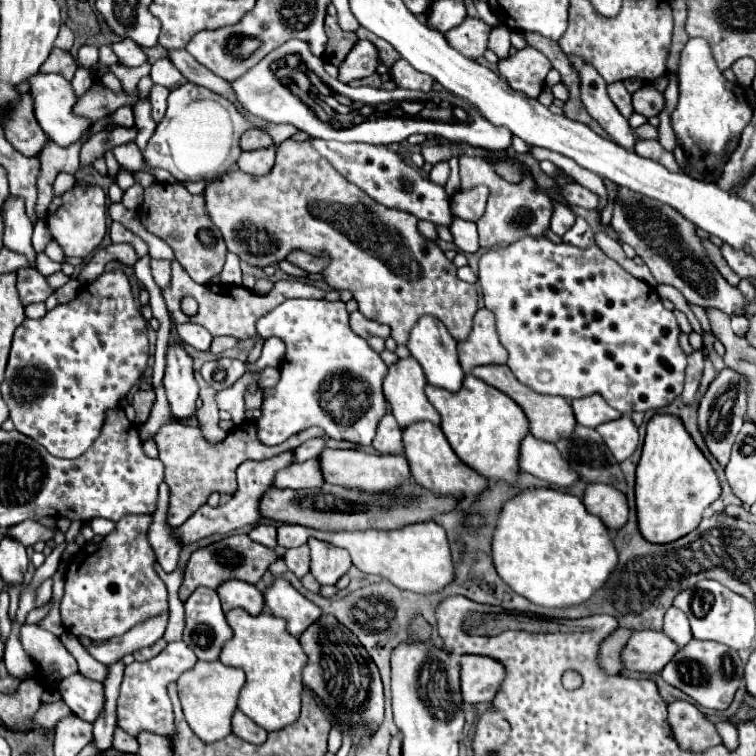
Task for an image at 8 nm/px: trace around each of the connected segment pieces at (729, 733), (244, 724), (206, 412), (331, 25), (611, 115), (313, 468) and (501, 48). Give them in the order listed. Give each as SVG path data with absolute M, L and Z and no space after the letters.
M717 722L717 730L723 738L723 746L727 746L729 750L733 750L737 746L737 728L729 722Z
M235 710L233 718L231 718L231 728L233 728L233 734L237 734L239 738L243 738L249 744L263 744L267 740L267 730L261 728L259 724L255 724L241 710Z
M195 373L195 380L199 385L199 396L203 400L203 406L197 410L197 420L199 420L199 430L201 436L209 442L209 444L219 444L219 440L225 440L227 432L223 432L219 428L219 408L215 404L215 392L213 388L209 388L209 384Z
M333 4L327 6L327 16L325 16L325 32L327 32L327 48L325 48L325 60L339 66L345 56L351 52L351 48L357 44L357 34L355 32L345 32L337 24L337 12Z
M567 56L567 58L579 74L579 80L581 80L579 96L581 96L581 102L583 102L585 110L591 114L593 120L597 120L601 124L601 128L617 144L631 150L635 146L637 138L635 138L629 122L621 116L621 112L617 112L615 104L611 102L611 98L607 94L605 80L601 80L599 72L593 66L585 64L581 60L581 56Z
M317 458L301 462L301 464L291 464L289 468L277 472L275 480L273 480L273 488L293 488L293 490L301 490L301 488L317 488L321 486L325 480L321 476L321 468Z
M495 26L489 34L489 50L493 50L497 54L499 60L503 60L505 56L509 56L511 50L511 42L509 42L509 34L511 30L507 26Z

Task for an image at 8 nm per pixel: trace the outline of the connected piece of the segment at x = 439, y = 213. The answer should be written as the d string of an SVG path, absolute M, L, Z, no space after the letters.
M319 138L311 140L311 144L319 150L321 156L325 156L337 168L337 172L341 172L341 176L345 176L349 182L359 186L379 204L387 208L411 212L419 220L429 220L435 226L447 226L447 228L451 226L451 210L449 210L449 198L445 194L445 188L431 182L429 178L423 178L415 166L407 164L391 148L373 146L373 144L325 142Z

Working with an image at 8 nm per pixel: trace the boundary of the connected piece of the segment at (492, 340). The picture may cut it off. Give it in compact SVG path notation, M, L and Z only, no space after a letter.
M481 308L473 318L473 330L465 342L457 344L459 364L469 374L475 366L505 364L507 352L499 342L495 330L495 316L487 308Z

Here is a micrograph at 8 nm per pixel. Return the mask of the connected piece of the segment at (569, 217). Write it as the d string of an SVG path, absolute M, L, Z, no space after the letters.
M557 202L557 204L555 204L553 218L551 218L551 230L553 230L557 236L563 236L573 224L575 224L575 214L569 210L567 204Z

